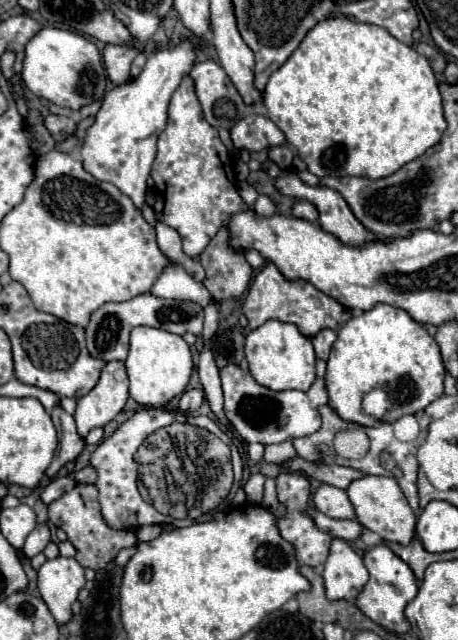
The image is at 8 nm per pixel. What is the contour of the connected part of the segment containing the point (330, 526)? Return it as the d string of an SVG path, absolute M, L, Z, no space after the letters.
M313 506L307 508L307 514L313 518L315 526L335 538L343 538L343 540L355 540L357 536L361 536L361 530L363 526L359 522L351 522L351 520L335 520L335 518L329 518L321 512L317 512Z

